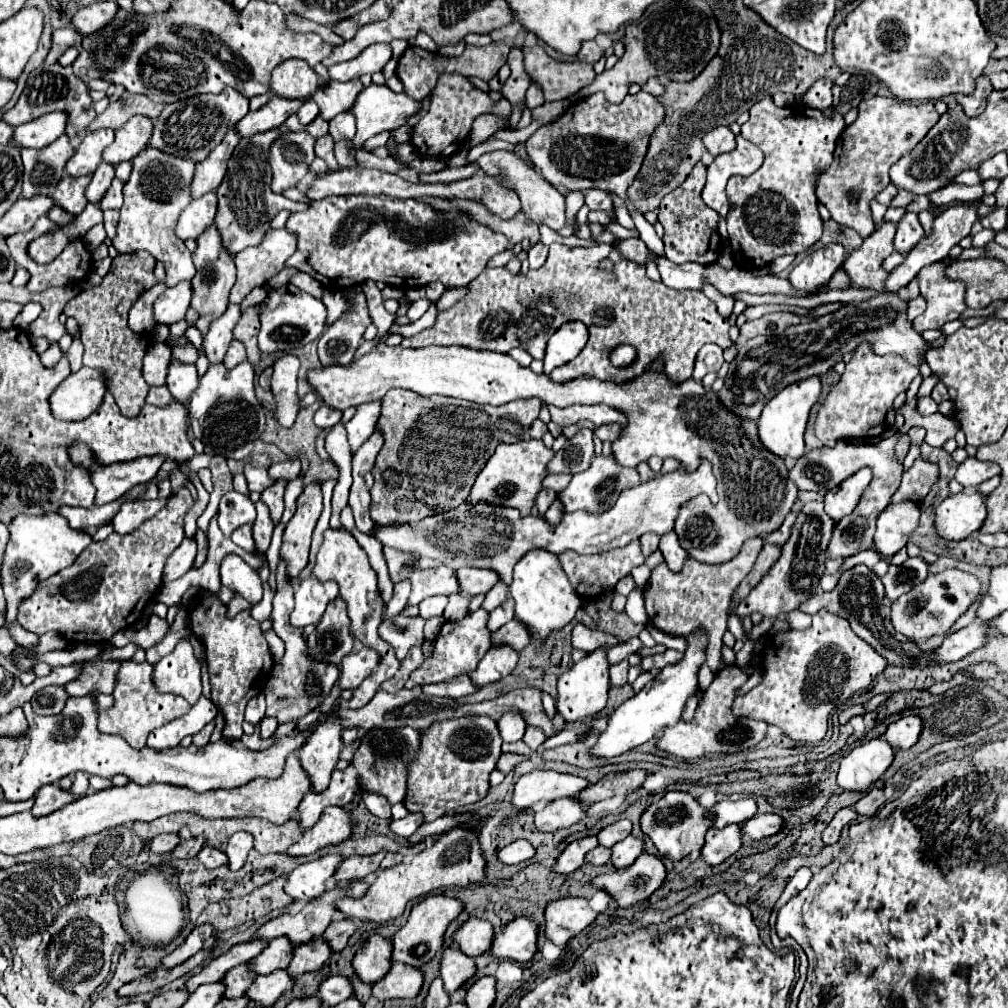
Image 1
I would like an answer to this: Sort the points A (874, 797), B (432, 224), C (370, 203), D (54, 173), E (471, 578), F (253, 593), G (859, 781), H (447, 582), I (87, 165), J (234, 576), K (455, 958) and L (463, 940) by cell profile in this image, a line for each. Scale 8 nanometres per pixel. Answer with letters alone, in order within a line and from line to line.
A
B C
D
E
F J
G
H
I
K
L

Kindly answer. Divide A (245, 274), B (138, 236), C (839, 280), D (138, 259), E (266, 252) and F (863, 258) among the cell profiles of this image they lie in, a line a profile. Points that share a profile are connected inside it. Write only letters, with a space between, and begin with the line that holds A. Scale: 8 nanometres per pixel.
A E
B
C
D
F

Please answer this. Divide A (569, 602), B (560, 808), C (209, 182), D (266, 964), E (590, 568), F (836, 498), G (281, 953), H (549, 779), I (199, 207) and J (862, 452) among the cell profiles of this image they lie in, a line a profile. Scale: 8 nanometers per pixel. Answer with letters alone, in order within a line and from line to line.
A
B
C
D G
E
F
H
I
J

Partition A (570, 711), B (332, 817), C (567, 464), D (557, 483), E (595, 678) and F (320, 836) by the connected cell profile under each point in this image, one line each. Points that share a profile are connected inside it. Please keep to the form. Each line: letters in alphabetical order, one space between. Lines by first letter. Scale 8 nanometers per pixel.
A E
B F
C
D

